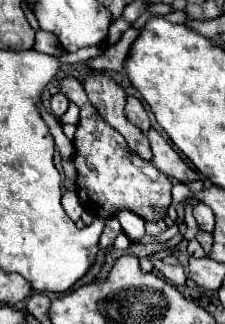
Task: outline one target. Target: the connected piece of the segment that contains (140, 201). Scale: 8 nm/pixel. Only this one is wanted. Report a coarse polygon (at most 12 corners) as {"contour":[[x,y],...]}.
{"contour":[[75,78],[81,108],[75,190],[95,218],[129,210],[163,220],[171,180],[97,116]]}

